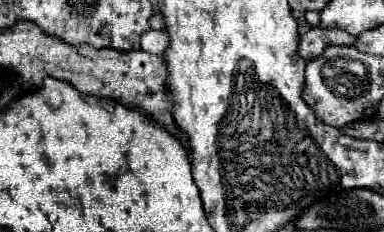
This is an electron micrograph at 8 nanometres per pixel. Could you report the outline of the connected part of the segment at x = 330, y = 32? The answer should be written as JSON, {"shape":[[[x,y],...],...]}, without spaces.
{"shape":[[[310,28],[302,38],[300,38],[300,56],[304,60],[312,60],[312,58],[318,58],[318,54],[324,52],[324,48],[328,44],[340,44],[340,46],[352,46],[356,42],[358,36],[352,36],[352,34],[346,34],[344,30],[338,30],[338,28]]]}

